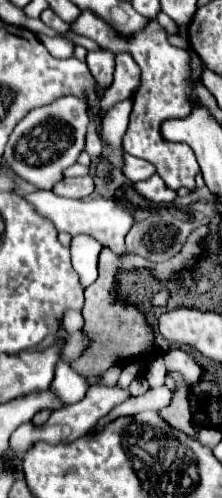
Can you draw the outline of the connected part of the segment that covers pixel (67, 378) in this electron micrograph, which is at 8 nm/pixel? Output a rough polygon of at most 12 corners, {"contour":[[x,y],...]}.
{"contour":[[63,360],[51,390],[63,404],[79,402],[89,382]]}

